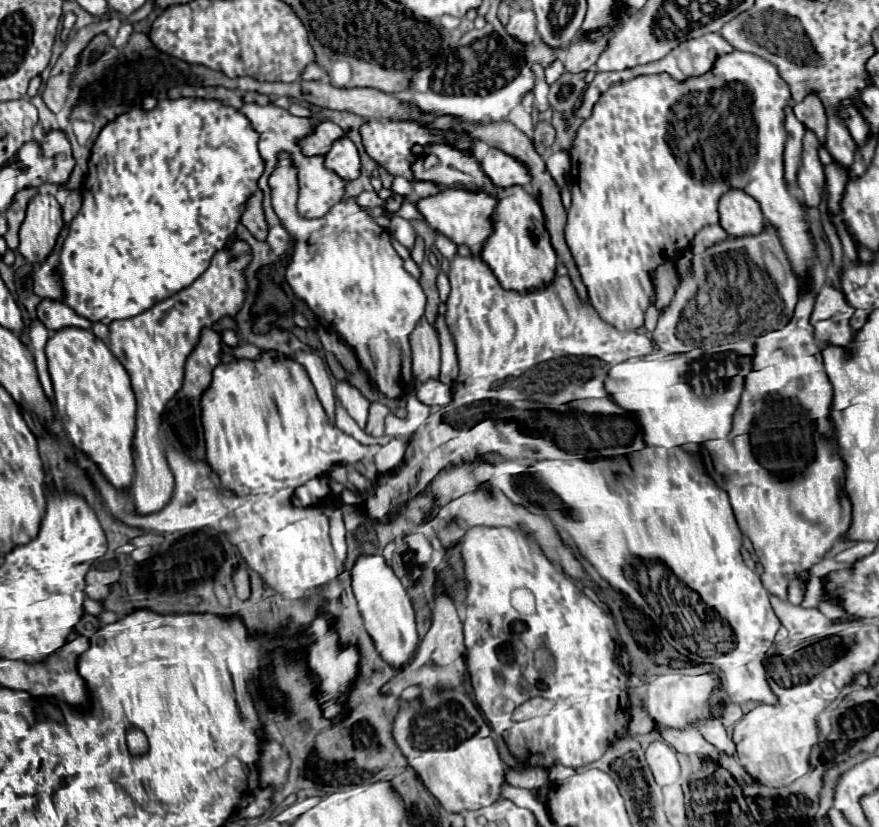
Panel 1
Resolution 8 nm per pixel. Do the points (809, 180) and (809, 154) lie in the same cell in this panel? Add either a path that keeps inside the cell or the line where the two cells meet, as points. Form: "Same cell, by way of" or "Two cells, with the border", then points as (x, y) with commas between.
Same cell, by way of (813, 169)

